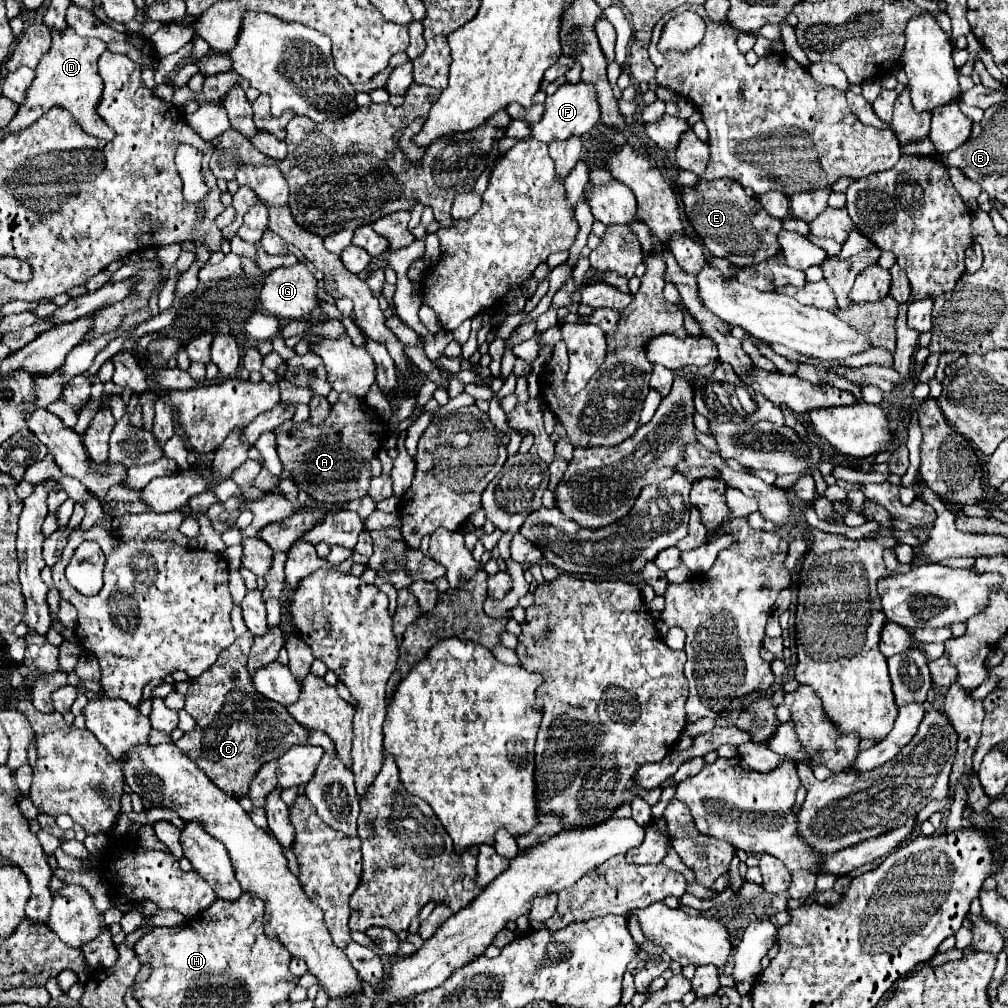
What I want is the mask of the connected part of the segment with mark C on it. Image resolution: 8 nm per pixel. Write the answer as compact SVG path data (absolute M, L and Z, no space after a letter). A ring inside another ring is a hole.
M245 632L233 642L233 646L229 646L229 650L223 650L219 654L217 662L209 670L205 670L201 678L193 678L189 682L189 688L185 692L185 710L197 724L191 732L185 732L175 742L177 748L183 750L185 756L193 760L213 780L215 786L219 786L223 792L231 796L247 794L251 778L265 762L273 758L281 758L295 744L305 744L311 734L309 730L305 730L305 726L297 726L297 720L291 718L291 714L279 702L269 702L269 698L265 698L255 690L249 678L249 670L245 670L251 644L253 644L253 634Z

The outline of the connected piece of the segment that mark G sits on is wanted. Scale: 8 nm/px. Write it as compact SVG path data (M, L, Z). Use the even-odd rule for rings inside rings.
M303 266L275 268L261 286L263 308L281 320L299 320L317 308L317 280Z

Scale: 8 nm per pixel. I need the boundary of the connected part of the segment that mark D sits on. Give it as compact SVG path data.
M69 26L65 30L51 30L51 36L53 36L51 50L45 54L45 58L41 58L39 66L35 68L37 76L27 90L25 102L19 104L19 112L9 122L7 130L9 132L23 130L29 124L33 124L39 116L43 116L51 106L65 106L77 118L77 122L81 122L87 134L93 134L103 140L111 140L115 132L109 126L105 126L95 114L95 106L101 100L101 90L103 90L103 80L97 72L97 60L107 50L107 44L99 38L81 38L73 34Z

